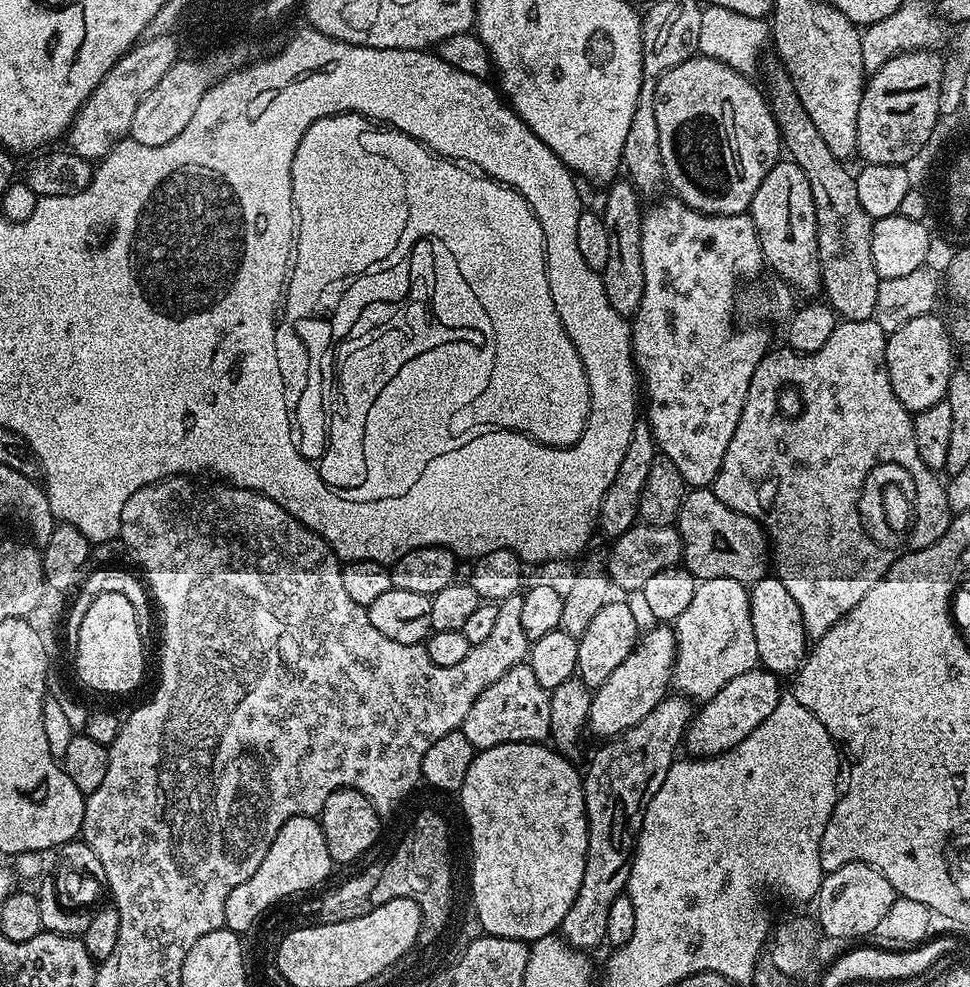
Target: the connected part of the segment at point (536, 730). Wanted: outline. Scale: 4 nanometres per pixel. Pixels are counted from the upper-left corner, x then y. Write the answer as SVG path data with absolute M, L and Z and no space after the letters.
M526 662L506 670L496 682L486 686L470 706L462 725L464 737L473 749L483 750L503 744L534 744L550 736L550 692L542 687Z

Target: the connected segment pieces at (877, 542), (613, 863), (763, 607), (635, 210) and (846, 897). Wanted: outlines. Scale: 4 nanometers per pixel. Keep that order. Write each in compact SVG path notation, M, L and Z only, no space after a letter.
M880 460L869 465L861 477L853 508L862 538L886 556L887 568L906 553L925 548L922 544L912 544L916 524L920 524L920 488L916 488L916 476L912 476L912 468L906 464L897 460Z
M669 694L664 697L642 722L630 726L620 735L611 737L592 756L588 764L588 773L582 776L584 785L584 809L588 815L588 853L586 854L586 870L582 878L582 886L578 890L578 898L574 898L574 906L560 923L559 931L563 939L567 940L577 950L596 948L606 940L606 918L610 915L610 905L614 898L618 898L628 887L632 858L637 839L644 825L644 815L662 782L666 782L666 774L674 763L677 755L676 747L681 747L688 731L689 723L694 715L693 707L680 694Z
M766 574L761 580L751 585L748 593L748 606L752 615L754 626L754 642L758 642L758 661L767 671L775 672L777 677L784 678L784 675L795 674L800 671L800 665L804 663L806 653L810 648L810 637L804 631L802 612L798 610L798 604L794 598L790 598L790 590L782 586L782 582L774 574Z
M620 178L615 181L607 189L608 197L604 200L604 208L602 207L602 215L604 225L610 234L610 258L606 258L606 266L603 270L604 289L606 290L606 298L610 298L610 306L614 306L614 310L618 310L618 314L622 314L626 318L636 315L638 306L642 302L642 294L644 293L644 271L642 270L642 196L637 191L635 185L627 179Z
M844 864L838 870L827 873L820 883L818 899L815 901L820 911L820 928L836 940L871 937L872 931L890 910L896 897L896 891L877 868L871 868L869 864Z

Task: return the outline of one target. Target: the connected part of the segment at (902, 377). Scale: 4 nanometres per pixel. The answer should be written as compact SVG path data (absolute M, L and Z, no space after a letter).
M929 314L922 318L914 318L911 322L906 322L906 326L898 326L898 330L887 333L888 341L886 342L886 362L888 363L888 373L890 374L890 386L894 390L894 394L898 398L898 402L902 402L902 406L906 406L909 412L915 414L926 410L930 406L934 406L940 400L945 399L948 395L948 387L950 386L950 378L954 371L954 365L952 365L952 340L954 344L954 336L948 333L948 328L942 321L936 317L936 314Z

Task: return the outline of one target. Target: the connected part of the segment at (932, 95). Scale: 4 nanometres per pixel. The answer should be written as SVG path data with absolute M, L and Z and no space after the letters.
M911 50L891 56L881 68L871 73L864 85L862 102L858 106L858 138L856 151L864 164L896 164L904 165L913 158L918 150L925 146L937 121L941 118L939 98L943 90L943 74L945 58L936 50Z

